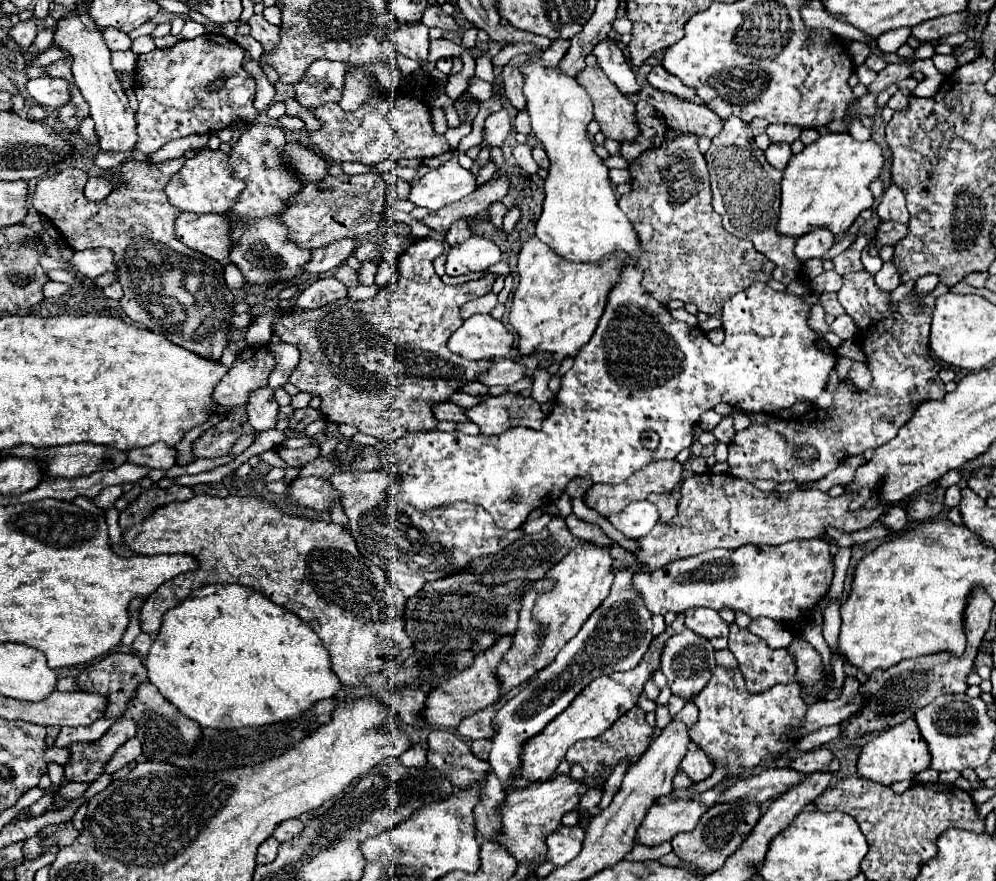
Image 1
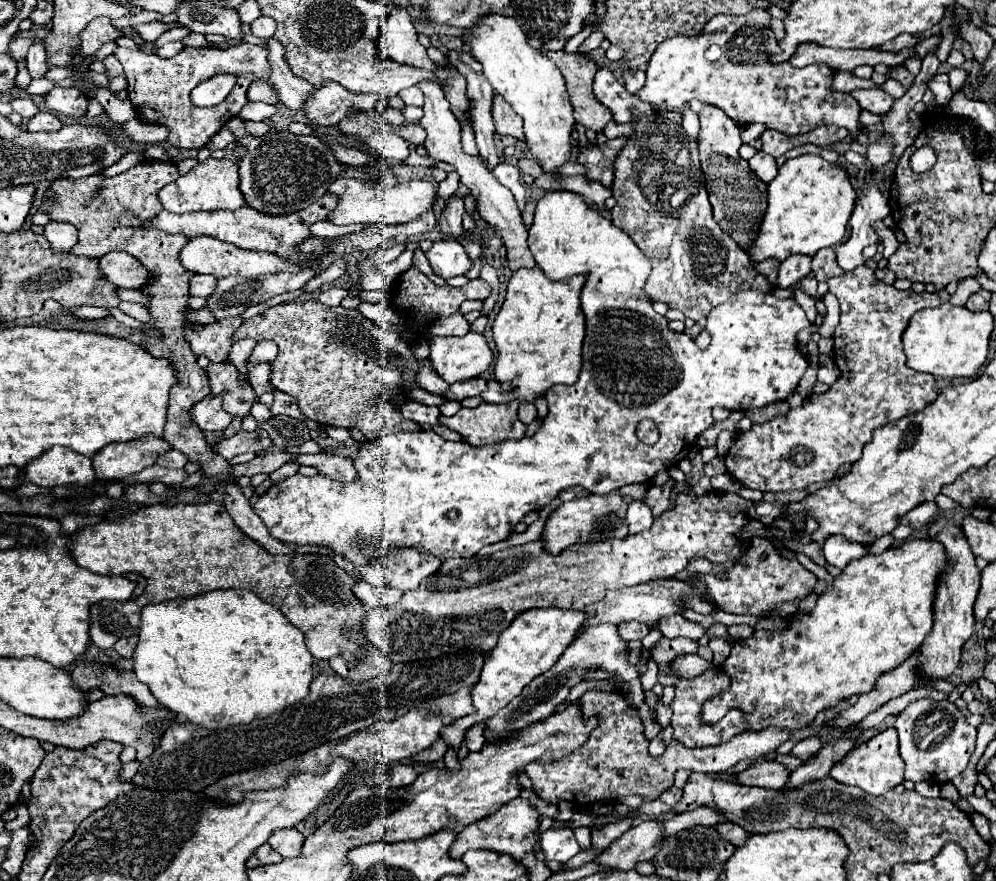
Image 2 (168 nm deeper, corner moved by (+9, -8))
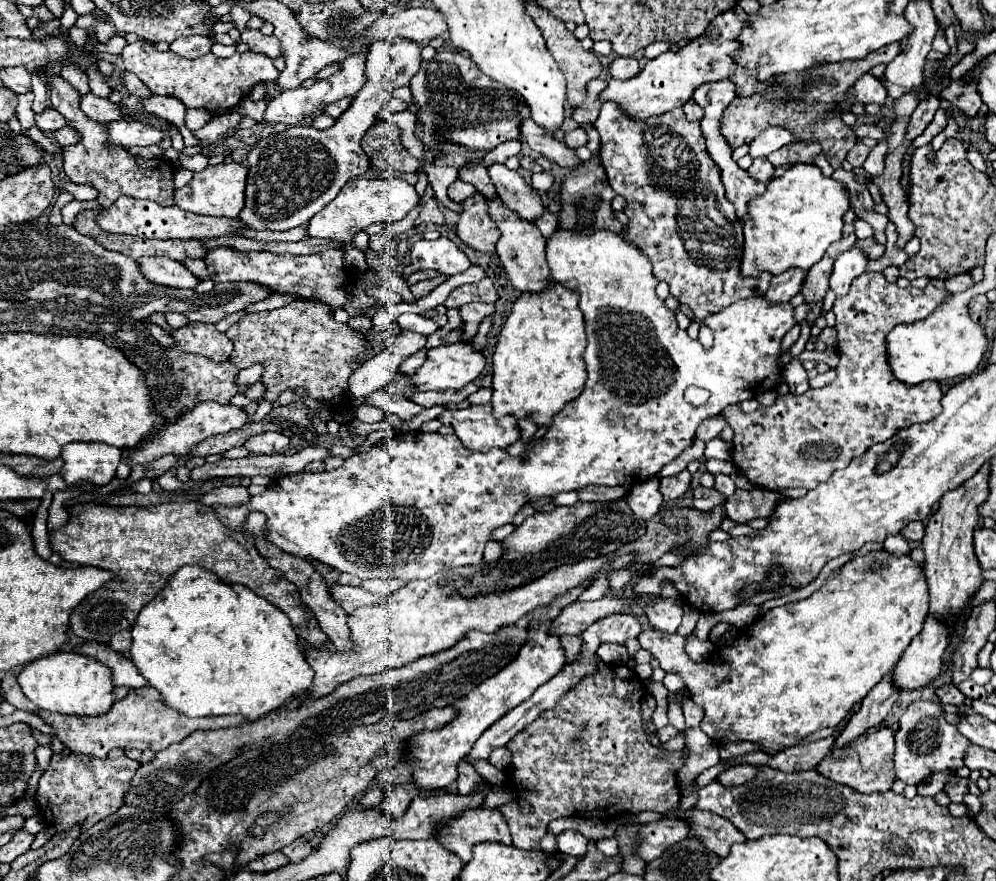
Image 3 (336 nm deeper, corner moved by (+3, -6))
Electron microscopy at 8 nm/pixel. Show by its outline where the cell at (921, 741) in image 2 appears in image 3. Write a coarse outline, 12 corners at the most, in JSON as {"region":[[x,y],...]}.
{"region":[[918,700],[896,732],[894,774],[960,770],[970,746],[940,704]]}

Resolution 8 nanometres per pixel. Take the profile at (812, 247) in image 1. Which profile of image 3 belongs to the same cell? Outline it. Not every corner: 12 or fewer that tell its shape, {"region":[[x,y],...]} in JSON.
{"region":[[800,270],[774,276],[764,300],[790,302],[800,292]]}

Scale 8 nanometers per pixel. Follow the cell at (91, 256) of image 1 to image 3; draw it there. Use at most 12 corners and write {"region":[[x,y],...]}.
{"region":[[138,258],[152,282],[196,288],[202,280],[170,258]]}

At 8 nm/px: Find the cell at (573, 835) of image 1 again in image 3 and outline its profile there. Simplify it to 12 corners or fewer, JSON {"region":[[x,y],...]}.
{"region":[[576,830],[558,834],[558,850],[584,856],[588,840]]}

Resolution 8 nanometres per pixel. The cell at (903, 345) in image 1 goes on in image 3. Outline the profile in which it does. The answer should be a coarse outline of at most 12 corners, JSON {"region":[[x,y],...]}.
{"region":[[864,272],[834,302],[836,380],[722,416],[764,488],[826,482],[940,414],[884,336],[948,296]]}

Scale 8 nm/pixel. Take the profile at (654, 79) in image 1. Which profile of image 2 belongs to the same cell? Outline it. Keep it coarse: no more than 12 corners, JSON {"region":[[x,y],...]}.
{"region":[[628,70],[624,86],[632,94],[644,86],[646,74],[642,70]]}

